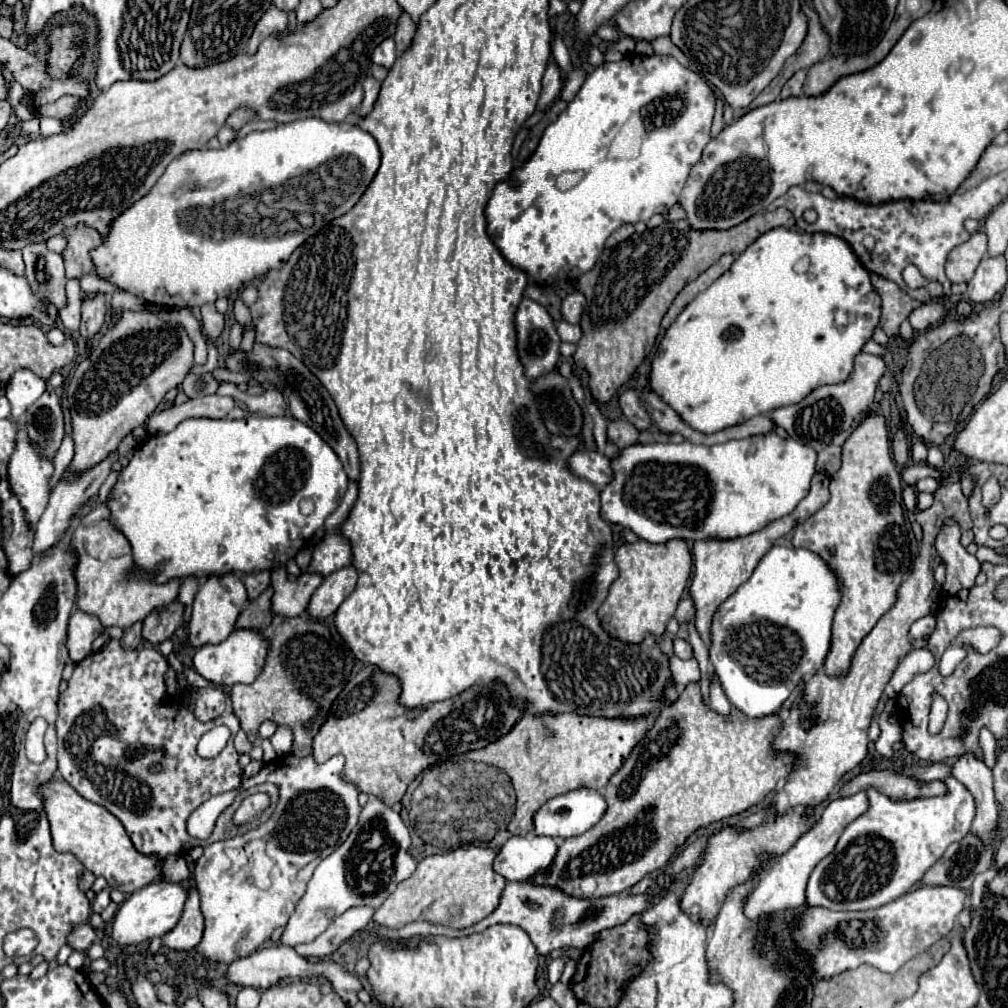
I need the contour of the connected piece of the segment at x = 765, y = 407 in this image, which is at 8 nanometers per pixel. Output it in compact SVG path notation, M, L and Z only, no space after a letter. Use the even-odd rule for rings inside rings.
M773 228L773 230L765 232L763 236L759 236L733 262L733 266L721 278L717 278L705 292L697 294L695 300L691 304L687 304L685 310L677 316L677 320L669 326L669 330L665 332L655 356L653 356L649 384L651 384L651 390L665 404L669 404L673 410L677 410L677 414L683 418L683 422L687 422L689 426L693 426L695 430L699 430L703 434L713 434L717 430L733 426L751 416L771 412L773 408L797 404L817 386L837 384L837 382L847 380L847 376L851 374L851 368L853 368L853 358L861 352L863 344L871 338L873 328L879 322L879 314L881 314L881 300L869 282L869 272L861 266L861 262L857 260L857 256L853 254L853 250L849 248L849 244L845 240L831 236L831 234L805 234L805 232L787 230L787 228ZM805 256L809 258L809 268L807 268L807 272L797 274L793 270L793 266L797 264L799 258L805 258Z

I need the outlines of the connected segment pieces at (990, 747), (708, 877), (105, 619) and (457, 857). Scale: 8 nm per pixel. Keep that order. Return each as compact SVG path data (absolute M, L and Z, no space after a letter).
M981 730L979 732L979 746L983 750L983 756L985 756L985 764L989 768L993 768L993 762L995 762L995 748L997 748L997 740L995 736L989 732L989 730Z
M817 812L809 814L809 818L797 818L797 814L785 814L785 818L777 818L777 822L761 822L755 828L739 828L739 826L725 826L719 832L713 832L707 838L703 862L695 868L689 876L685 886L685 894L681 898L681 910L693 918L693 922L705 922L705 926L713 924L713 918L719 914L729 890L737 886L737 882L745 882L749 874L753 874L753 866L757 866L757 854L785 854L809 826L817 822Z
M97 504L83 510L77 526L69 538L69 550L77 556L77 566L73 576L77 580L77 602L75 610L97 616L103 628L119 626L131 628L135 622L145 620L153 610L163 610L169 602L177 600L179 580L167 584L153 584L153 572L143 578L129 578L129 568L133 566L131 546L121 532L109 524L109 510L105 504Z
M465 846L449 854L427 856L417 864L417 870L405 882L399 882L395 892L375 910L373 922L385 928L399 930L415 920L441 924L447 928L469 928L489 916L505 888L505 878L493 872L497 850Z

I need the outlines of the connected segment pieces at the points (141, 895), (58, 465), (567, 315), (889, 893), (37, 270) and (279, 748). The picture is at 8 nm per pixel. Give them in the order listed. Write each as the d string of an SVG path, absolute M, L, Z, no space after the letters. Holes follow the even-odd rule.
M161 880L161 882L147 884L145 888L133 892L117 910L113 924L111 924L113 940L119 946L131 946L131 944L141 944L145 940L163 936L177 924L185 900L187 900L187 890L175 882Z
M65 436L61 442L61 448L53 460L55 470L49 478L49 490L53 490L53 482L57 482L57 478L61 478L61 474L65 472L65 466L69 466L69 462L71 462L71 458L73 458L73 440L69 436Z
M571 292L563 304L561 304L561 314L569 324L579 324L581 322L581 312L585 308L585 296L581 292Z
M927 764L915 770L905 768L903 772L909 776L947 776L945 784L949 792L937 798L893 802L875 790L867 790L867 812L845 828L835 850L811 872L807 884L809 906L823 906L829 910L869 910L883 906L911 890L951 842L965 838L975 816L975 804L969 790L951 776L949 766ZM825 872L833 872L831 880L837 888L835 900L823 890Z
M31 244L25 246L23 250L23 260L25 260L25 276L35 294L41 294L57 310L67 306L67 296L65 296L65 266L61 254L49 252L45 244Z
M277 726L277 732L271 736L271 744L273 744L277 754L289 754L291 744L293 744L291 730L287 726Z

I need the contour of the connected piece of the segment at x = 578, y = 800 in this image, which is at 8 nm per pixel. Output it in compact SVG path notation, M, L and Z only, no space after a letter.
M587 788L573 790L569 794L551 798L549 802L545 802L545 806L541 806L541 810L537 810L537 814L533 816L533 826L535 826L533 832L537 836L551 836L551 838L571 838L571 836L585 834L601 820L605 808L607 804L601 792L587 790Z

